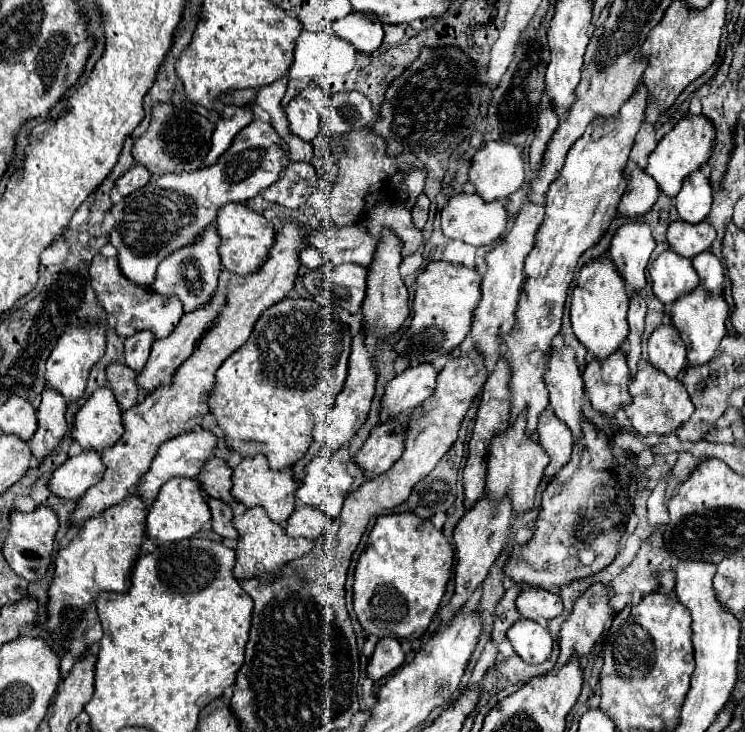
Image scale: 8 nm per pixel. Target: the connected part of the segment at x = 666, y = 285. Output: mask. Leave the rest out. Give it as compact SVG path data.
M672 249L660 253L652 265L650 275L654 281L654 295L662 303L674 303L680 295L698 287L698 275L692 267L690 259L678 257Z

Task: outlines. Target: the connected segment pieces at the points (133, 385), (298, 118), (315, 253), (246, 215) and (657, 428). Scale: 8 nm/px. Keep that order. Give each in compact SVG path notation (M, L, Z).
M112 363L106 367L106 373L108 373L108 379L110 379L110 389L116 397L116 401L120 403L122 409L130 409L134 407L142 393L140 393L140 385L136 381L136 373L126 367L124 363Z
M296 97L286 107L286 117L290 121L290 129L294 135L302 137L304 141L312 141L318 133L318 111L316 107L304 99Z
M308 245L300 257L302 257L302 265L306 265L308 269L320 269L322 265L326 265L326 257L322 257L322 253L312 245Z
M230 203L224 205L218 211L216 217L216 231L220 235L220 257L222 257L222 267L226 267L232 273L238 275L246 275L256 271L268 257L270 247L274 245L274 225L260 213L252 211L250 207L242 205L242 203Z
M650 361L642 363L638 373L630 379L630 395L632 395L632 403L624 405L622 409L626 411L632 427L642 433L642 435L670 435L674 433L684 421L688 421L688 417L694 413L694 403L690 401L686 387L672 377L666 377L666 373L662 373L658 367L650 365Z

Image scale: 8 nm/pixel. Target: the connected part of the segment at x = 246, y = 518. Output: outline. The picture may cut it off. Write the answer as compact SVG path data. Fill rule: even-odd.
M262 507L246 509L242 515L234 517L234 527L240 533L238 547L236 547L236 567L234 567L234 577L238 577L238 579L272 575L286 561L308 555L316 547L316 541L310 541L304 537L290 537L282 525L278 525L278 523L270 521L270 517L266 517L266 511Z

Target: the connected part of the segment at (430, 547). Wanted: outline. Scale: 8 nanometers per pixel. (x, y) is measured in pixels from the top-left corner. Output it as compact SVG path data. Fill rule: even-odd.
M414 513L378 517L354 569L354 613L360 625L380 639L366 667L372 681L388 677L404 663L404 651L398 641L416 641L424 635L444 597L452 565L452 545L428 519L420 519Z

